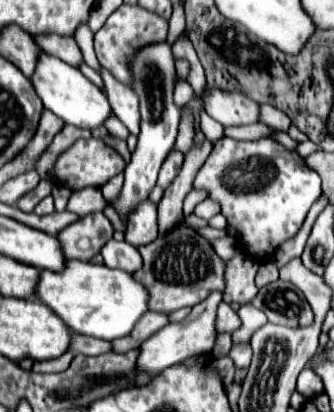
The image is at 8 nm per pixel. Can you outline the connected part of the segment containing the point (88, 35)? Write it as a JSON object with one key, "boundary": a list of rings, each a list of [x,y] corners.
{"boundary":[[[79,25],[77,27],[77,31],[75,31],[75,35],[73,35],[73,39],[77,41],[77,45],[79,45],[79,49],[81,49],[81,53],[83,53],[83,59],[85,59],[85,63],[89,65],[89,67],[93,67],[93,69],[101,69],[101,65],[99,65],[99,61],[97,61],[97,57],[95,57],[95,51],[93,51],[93,31],[89,29],[89,25]]]}

